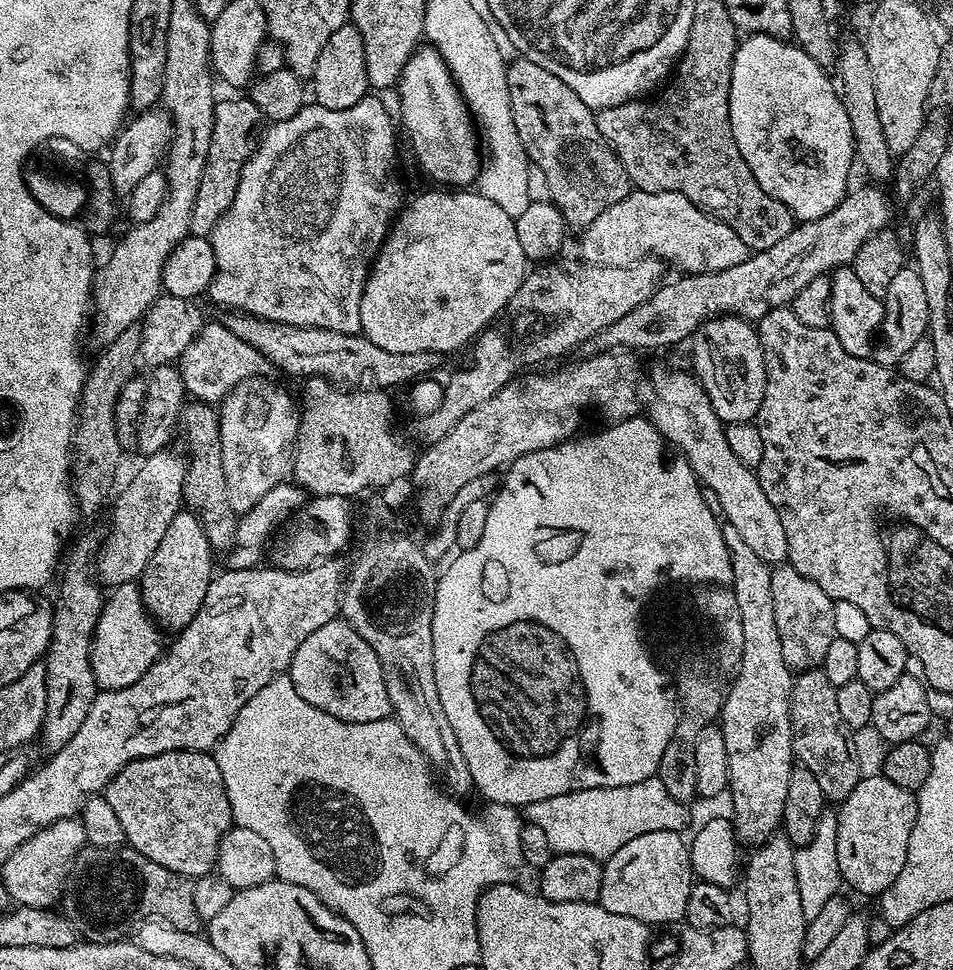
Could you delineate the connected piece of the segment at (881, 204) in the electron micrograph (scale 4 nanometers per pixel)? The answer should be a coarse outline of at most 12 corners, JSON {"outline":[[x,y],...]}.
{"outline":[[849,191],[738,266],[677,275],[582,346],[672,348],[721,314],[758,322],[889,227]]}

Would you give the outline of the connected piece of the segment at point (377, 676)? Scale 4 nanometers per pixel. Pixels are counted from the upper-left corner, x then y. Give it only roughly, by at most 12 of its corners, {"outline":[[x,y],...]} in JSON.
{"outline":[[342,618],[298,646],[294,690],[342,722],[389,719],[381,662]]}

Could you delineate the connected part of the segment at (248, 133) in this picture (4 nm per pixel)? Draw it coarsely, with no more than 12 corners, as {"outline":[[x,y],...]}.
{"outline":[[217,99],[189,233],[211,237],[230,210],[262,117]]}

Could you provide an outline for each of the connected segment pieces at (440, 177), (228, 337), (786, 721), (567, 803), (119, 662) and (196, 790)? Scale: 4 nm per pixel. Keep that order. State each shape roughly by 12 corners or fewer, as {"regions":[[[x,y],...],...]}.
{"regions":[[[421,46],[400,75],[400,120],[420,168],[464,190],[478,128],[451,70]],[[223,322],[180,355],[185,393],[216,406],[266,361]],[[725,527],[744,652],[718,723],[736,839],[781,827],[794,672],[772,568]],[[659,778],[527,805],[553,853],[603,862],[642,834],[683,833]],[[139,587],[107,593],[92,635],[97,689],[134,686],[162,655]],[[215,755],[132,760],[104,789],[127,847],[189,878],[234,827]]]}

